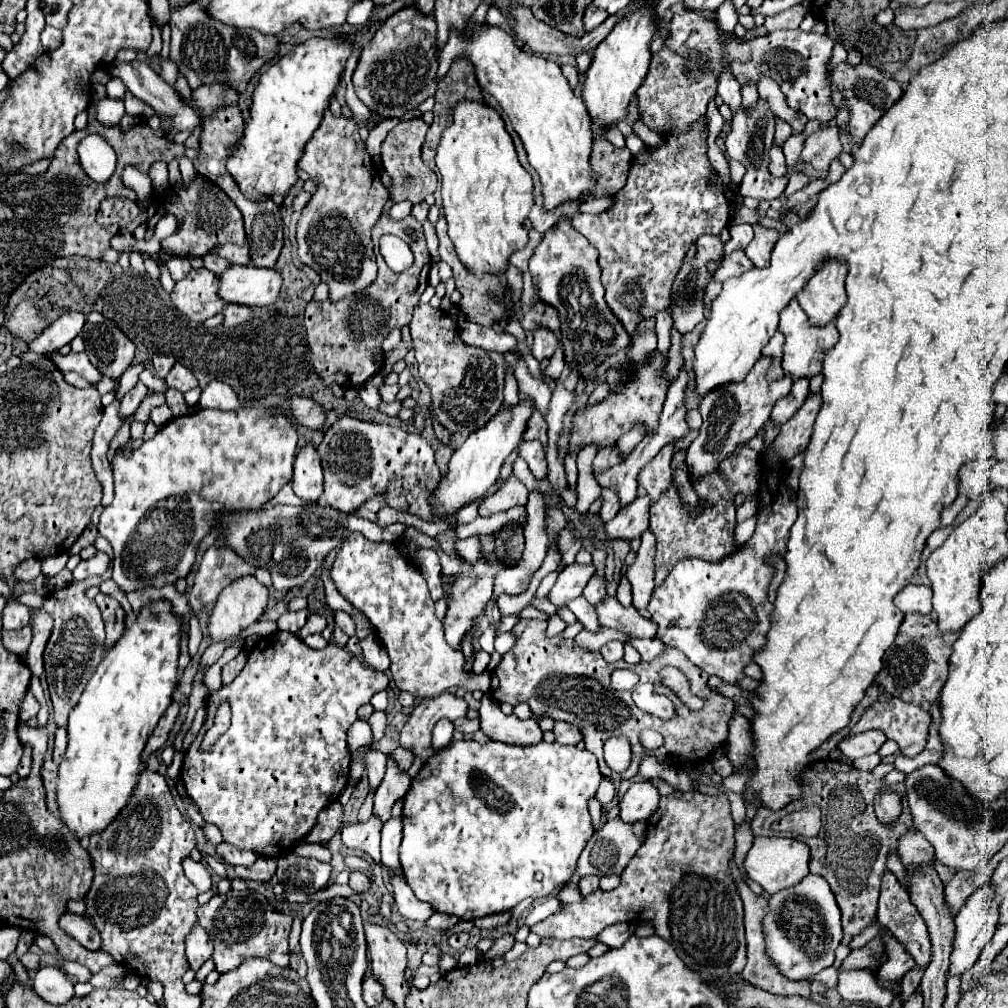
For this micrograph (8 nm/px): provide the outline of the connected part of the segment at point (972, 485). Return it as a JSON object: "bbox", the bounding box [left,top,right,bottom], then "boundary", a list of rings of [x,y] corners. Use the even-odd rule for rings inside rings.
{"bbox":[960,461,990,499],"boundary":[[[970,461],[960,471],[960,493],[968,499],[976,499],[988,487],[988,473],[990,463],[984,461]]]}

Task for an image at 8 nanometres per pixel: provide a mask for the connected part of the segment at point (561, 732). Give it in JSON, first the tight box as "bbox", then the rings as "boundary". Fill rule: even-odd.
{"bbox":[554,721,582,745],"boundary":[[[558,721],[554,725],[554,735],[556,735],[556,741],[562,745],[578,745],[582,741],[580,729],[576,729],[576,725],[572,725],[572,723]]]}

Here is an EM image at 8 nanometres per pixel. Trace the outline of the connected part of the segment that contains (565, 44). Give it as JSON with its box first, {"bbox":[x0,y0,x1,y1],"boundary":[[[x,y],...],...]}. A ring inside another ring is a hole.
{"bbox":[506,5,624,57],"boundary":[[[522,5],[508,9],[506,15],[510,19],[514,19],[514,23],[510,27],[514,37],[524,41],[534,53],[574,55],[574,57],[584,51],[594,51],[598,47],[598,43],[604,41],[604,37],[612,31],[612,27],[624,17],[624,13],[610,15],[598,29],[586,33],[580,39],[574,39],[574,37],[560,33],[558,29],[552,29],[550,25],[544,25],[542,21],[536,21],[536,17],[532,17],[532,13],[528,13],[528,9],[524,9]]]}

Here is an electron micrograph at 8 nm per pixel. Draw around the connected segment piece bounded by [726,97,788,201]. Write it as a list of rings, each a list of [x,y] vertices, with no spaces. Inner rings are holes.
[[[762,97],[756,101],[754,107],[750,107],[750,109],[740,107],[732,115],[730,133],[726,137],[726,153],[746,167],[746,175],[744,175],[742,183],[738,185],[738,193],[742,197],[772,201],[772,199],[782,197],[782,193],[788,185],[788,177],[772,177],[768,173],[768,161],[770,161],[768,153],[770,153],[770,147],[774,143],[774,125],[776,125],[776,115],[772,113],[768,101]]]

